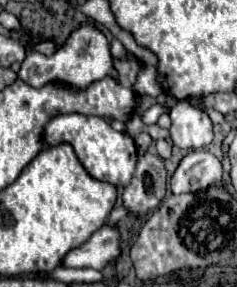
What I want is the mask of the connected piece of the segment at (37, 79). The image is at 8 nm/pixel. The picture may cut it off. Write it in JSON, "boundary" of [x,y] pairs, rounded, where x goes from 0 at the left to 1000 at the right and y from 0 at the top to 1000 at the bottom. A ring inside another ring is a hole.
{"boundary":[[[338,80],[295,129],[278,136],[278,150],[228,185],[228,192],[177,192],[152,178],[118,178],[110,206],[93,213],[93,233],[76,247],[76,268],[110,289],[127,289],[135,303],[177,303],[194,289],[219,282],[262,282],[287,289],[321,310],[354,310],[371,303],[388,282],[414,282],[447,261],[489,268],[489,247],[473,233],[473,192],[464,192],[464,157],[447,122],[405,101],[388,80]]]}

